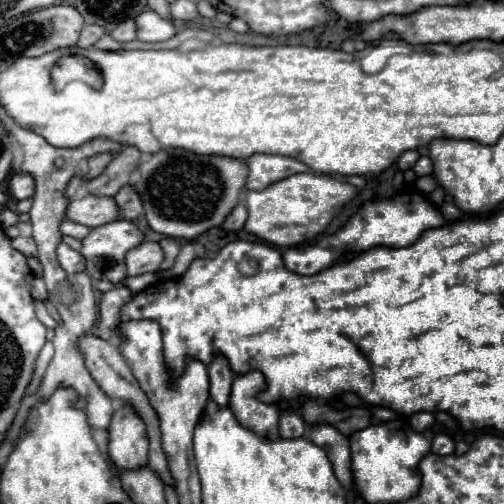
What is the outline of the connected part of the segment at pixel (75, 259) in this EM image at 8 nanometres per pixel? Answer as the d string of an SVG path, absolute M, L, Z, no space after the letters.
M60 244L58 246L58 262L60 266L68 272L68 274L76 274L76 272L84 272L86 270L86 262L84 262L84 256L76 250L72 250L70 246L66 244Z

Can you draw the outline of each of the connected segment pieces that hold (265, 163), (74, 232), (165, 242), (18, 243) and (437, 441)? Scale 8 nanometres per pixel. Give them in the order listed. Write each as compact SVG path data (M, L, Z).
M254 154L246 158L246 166L248 166L246 190L264 190L286 176L308 172L306 164L288 156L274 156L274 154Z
M64 220L64 222L60 224L60 230L62 230L62 234L74 236L74 238L78 238L78 240L82 240L82 238L90 232L90 228L88 228L88 226L78 224L78 222L70 222L70 220Z
M162 238L160 246L164 250L164 262L160 264L160 270L170 270L174 260L176 260L176 256L178 256L178 252L180 252L180 244L174 238Z
M14 238L12 240L12 246L16 248L16 250L20 250L22 254L26 254L26 256L36 256L36 244L34 244L34 240L32 238Z
M436 434L432 440L432 452L440 456L448 456L454 452L454 440L448 434Z

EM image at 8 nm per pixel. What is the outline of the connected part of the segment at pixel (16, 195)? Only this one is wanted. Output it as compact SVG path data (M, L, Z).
M16 172L8 180L8 190L14 200L24 200L34 194L34 178L24 172Z

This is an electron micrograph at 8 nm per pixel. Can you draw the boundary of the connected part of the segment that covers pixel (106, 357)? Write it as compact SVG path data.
M88 334L88 336L80 338L80 350L82 350L82 354L84 354L84 360L86 360L86 368L88 368L88 372L90 372L92 378L100 384L100 388L102 388L110 398L120 398L120 400L124 400L126 404L132 404L134 410L138 412L138 416L146 422L148 438L150 438L148 466L150 466L150 468L162 478L164 484L174 486L174 478L172 478L170 468L168 468L168 458L166 458L166 454L164 454L164 450L162 450L162 434L160 434L160 422L158 422L158 416L156 416L154 408L150 406L148 396L142 392L138 380L134 378L130 364L128 364L126 358L120 354L116 342L106 342L106 340L98 338L98 336Z

